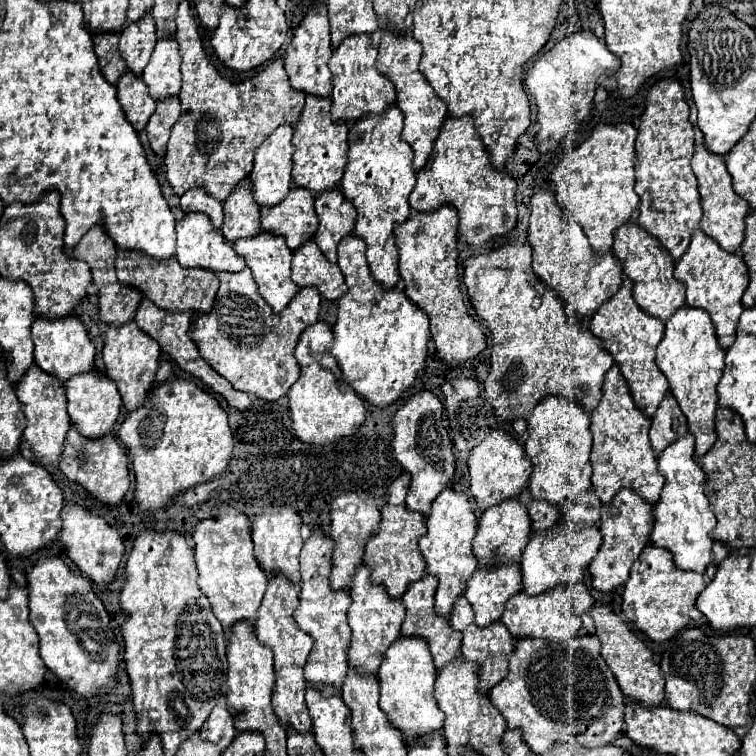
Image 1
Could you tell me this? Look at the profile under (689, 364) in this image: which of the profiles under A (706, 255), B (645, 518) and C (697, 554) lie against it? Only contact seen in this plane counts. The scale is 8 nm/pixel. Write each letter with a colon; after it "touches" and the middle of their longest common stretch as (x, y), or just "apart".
A: touches (710, 320)
B: apart
C: touches (693, 444)

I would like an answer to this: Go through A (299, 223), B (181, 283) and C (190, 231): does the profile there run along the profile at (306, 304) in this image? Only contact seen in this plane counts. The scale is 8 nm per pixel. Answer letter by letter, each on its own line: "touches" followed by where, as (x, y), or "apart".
A: apart
B: touches (214, 297)
C: touches (230, 271)

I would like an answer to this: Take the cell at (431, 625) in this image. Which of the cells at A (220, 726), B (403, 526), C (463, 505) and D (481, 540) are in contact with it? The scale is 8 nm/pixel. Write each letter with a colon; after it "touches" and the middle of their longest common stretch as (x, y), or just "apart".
A: apart
B: touches (412, 582)
C: touches (434, 595)
D: apart

